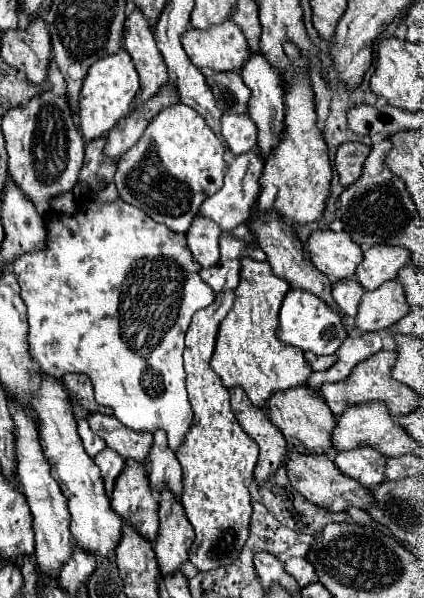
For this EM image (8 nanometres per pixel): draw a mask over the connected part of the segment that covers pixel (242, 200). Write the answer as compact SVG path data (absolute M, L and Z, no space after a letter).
M255 149L255 153L249 153L249 155L233 157L229 161L227 173L225 173L225 179L223 179L223 187L215 195L207 197L207 201L203 201L199 215L215 221L223 231L229 231L229 229L237 227L239 223L245 223L251 217L257 195L259 195L261 173L263 173L263 165L259 161L259 149Z

